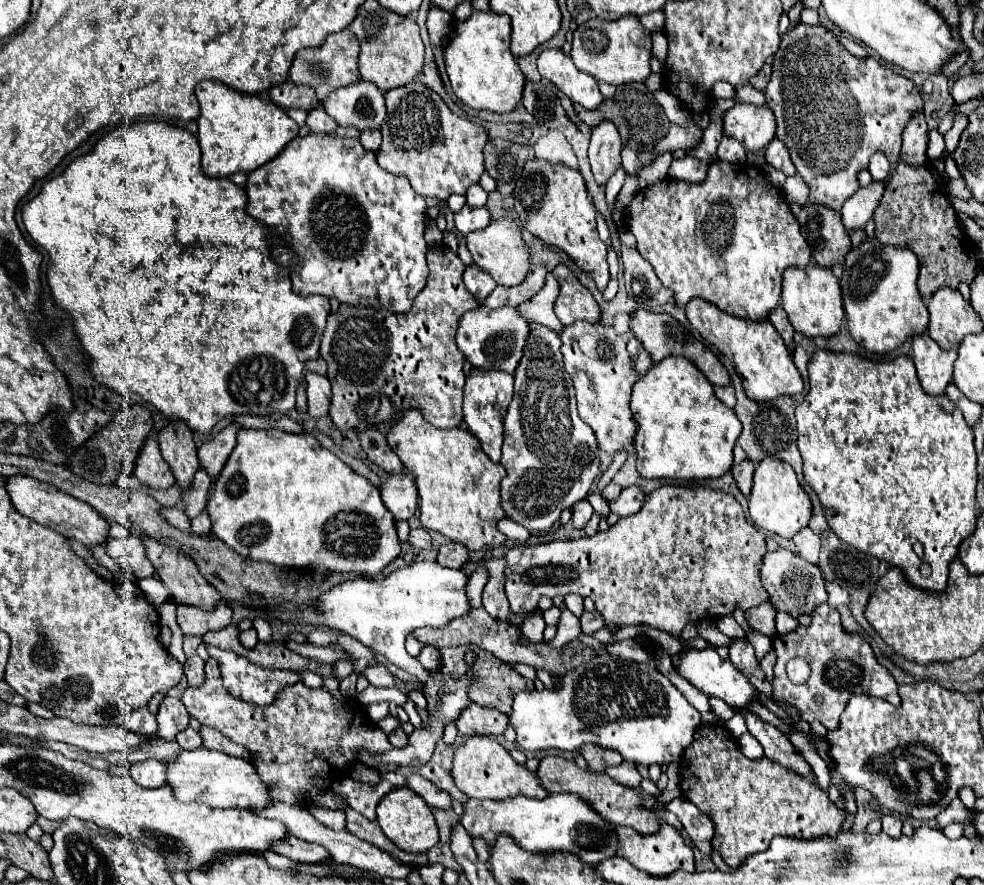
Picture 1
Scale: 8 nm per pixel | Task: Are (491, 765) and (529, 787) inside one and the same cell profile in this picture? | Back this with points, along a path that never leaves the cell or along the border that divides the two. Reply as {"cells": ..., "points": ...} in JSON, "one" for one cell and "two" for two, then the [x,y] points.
{"cells":"one","points":[[503,773]]}

